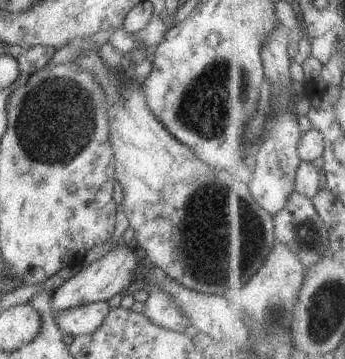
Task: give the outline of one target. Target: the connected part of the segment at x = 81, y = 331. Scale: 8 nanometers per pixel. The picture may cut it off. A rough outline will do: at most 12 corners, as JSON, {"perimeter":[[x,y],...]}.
{"perimeter":[[106,301],[66,308],[53,318],[74,338],[97,330],[110,309]]}

